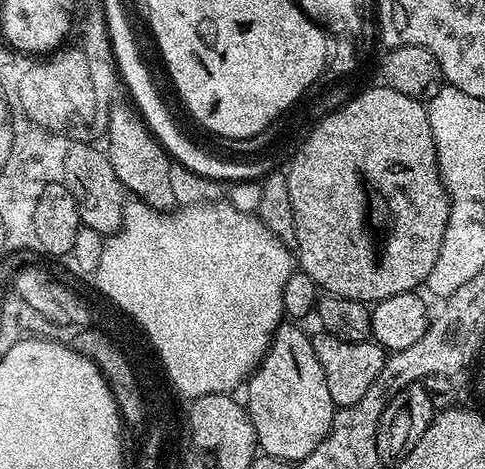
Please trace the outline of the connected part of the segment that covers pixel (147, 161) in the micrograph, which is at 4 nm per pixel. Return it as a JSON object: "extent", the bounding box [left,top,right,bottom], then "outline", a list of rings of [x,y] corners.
{"extent":[106,102,178,209],"outline":[[[128,102],[114,103],[109,110],[106,125],[108,125],[106,155],[110,166],[114,166],[114,174],[118,174],[120,185],[135,199],[144,201],[151,208],[175,209],[178,201],[176,201],[176,188],[172,185],[173,161],[136,108]]]}

